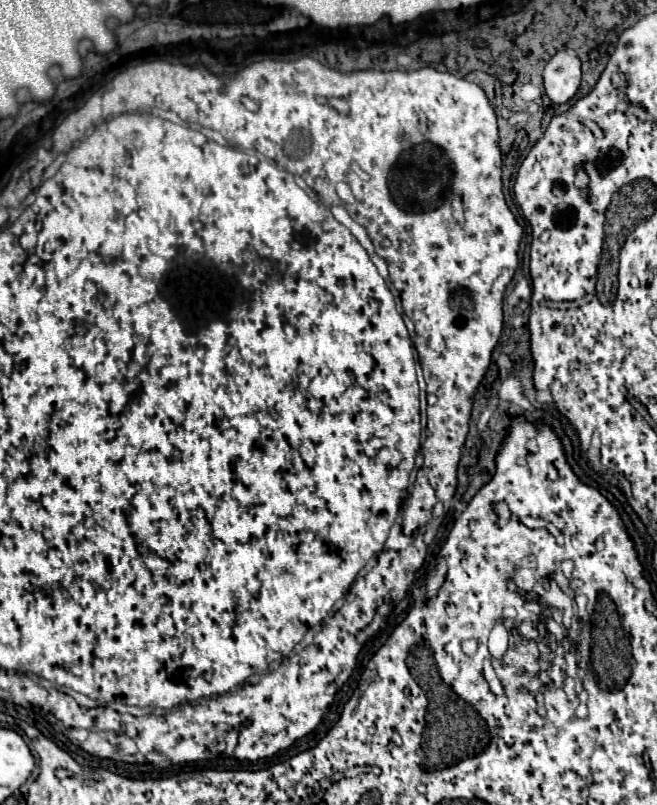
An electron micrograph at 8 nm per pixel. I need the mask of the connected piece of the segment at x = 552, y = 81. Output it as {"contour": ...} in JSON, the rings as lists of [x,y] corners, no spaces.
{"contour":[[[560,50],[544,66],[544,90],[554,104],[564,104],[578,92],[580,86],[580,58],[574,52]]]}

